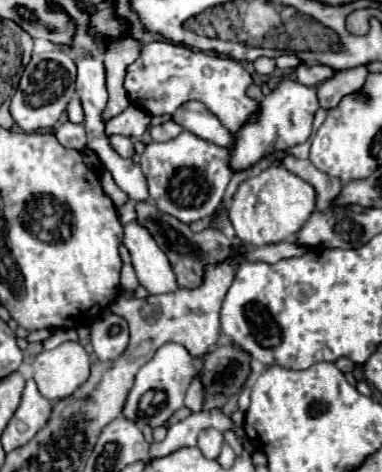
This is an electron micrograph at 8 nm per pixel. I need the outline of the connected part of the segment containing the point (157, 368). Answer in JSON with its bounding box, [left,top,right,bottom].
[123,342,201,424]

